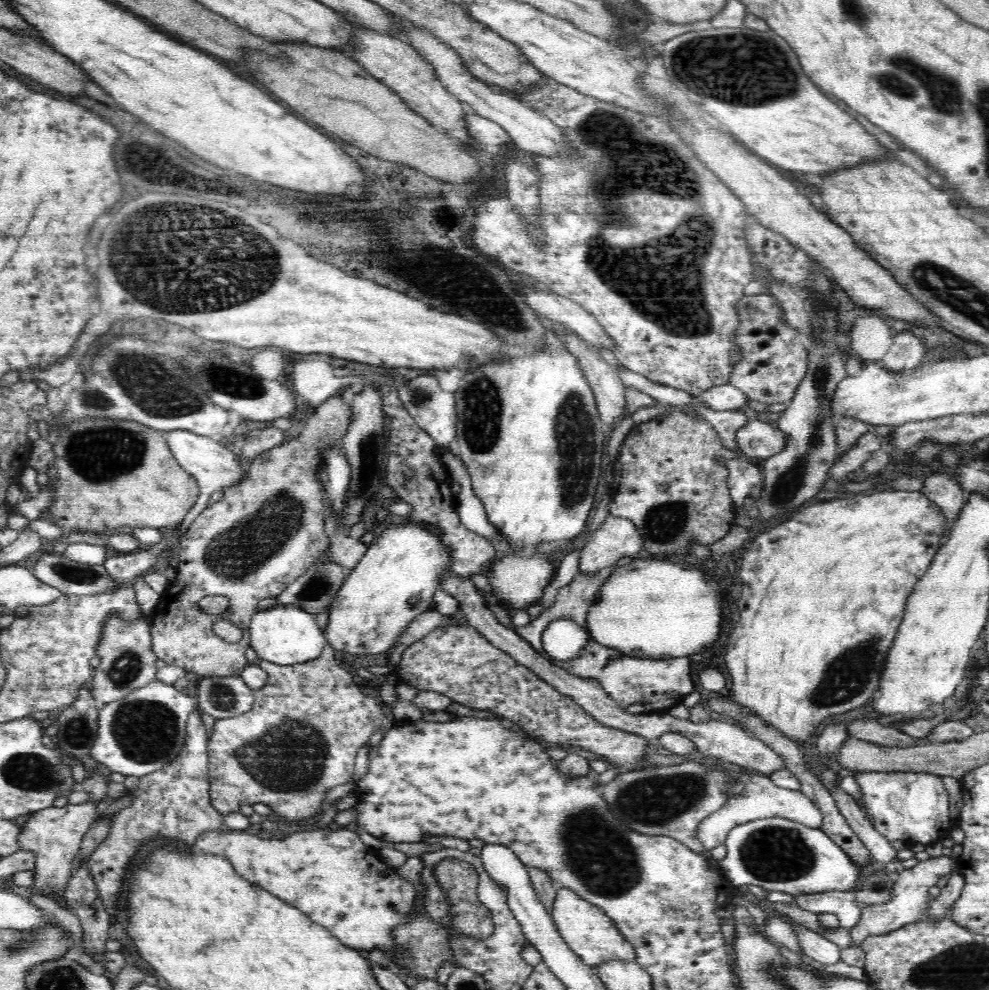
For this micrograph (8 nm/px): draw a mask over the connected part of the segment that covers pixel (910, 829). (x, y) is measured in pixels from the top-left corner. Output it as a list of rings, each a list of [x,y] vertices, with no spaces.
[[[853,772],[862,792],[862,806],[874,828],[889,841],[932,844],[949,834],[955,824],[948,815],[948,792],[942,777],[915,772]]]

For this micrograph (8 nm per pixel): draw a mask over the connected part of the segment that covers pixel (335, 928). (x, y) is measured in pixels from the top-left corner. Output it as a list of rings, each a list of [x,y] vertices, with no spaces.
[[[222,828],[200,834],[193,847],[230,859],[240,877],[298,908],[346,947],[369,953],[378,948],[393,962],[408,956],[398,953],[394,929],[416,912],[416,883],[398,876],[396,867],[382,862],[380,851],[362,843],[356,828],[298,831],[284,839]]]

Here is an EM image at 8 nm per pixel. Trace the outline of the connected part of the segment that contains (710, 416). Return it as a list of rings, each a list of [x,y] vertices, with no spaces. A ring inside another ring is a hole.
[[[697,396],[692,398],[691,403],[706,421],[710,421],[714,430],[718,433],[723,446],[726,448],[736,448],[736,432],[744,426],[747,420],[743,410],[734,409],[718,412],[718,410],[712,410],[708,406],[704,406]]]

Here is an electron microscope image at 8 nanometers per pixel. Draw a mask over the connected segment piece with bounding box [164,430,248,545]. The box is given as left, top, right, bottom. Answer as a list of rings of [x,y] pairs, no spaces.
[[[176,430],[174,432],[164,432],[166,443],[178,465],[186,470],[199,484],[199,498],[194,507],[184,516],[184,520],[173,529],[170,529],[168,535],[176,544],[180,545],[180,537],[186,532],[190,523],[200,515],[209,505],[211,495],[217,490],[230,488],[235,484],[241,483],[246,478],[248,472],[247,466],[242,464],[239,458],[234,454],[232,447],[224,447],[219,444],[214,437],[206,437],[193,434],[188,430]]]

